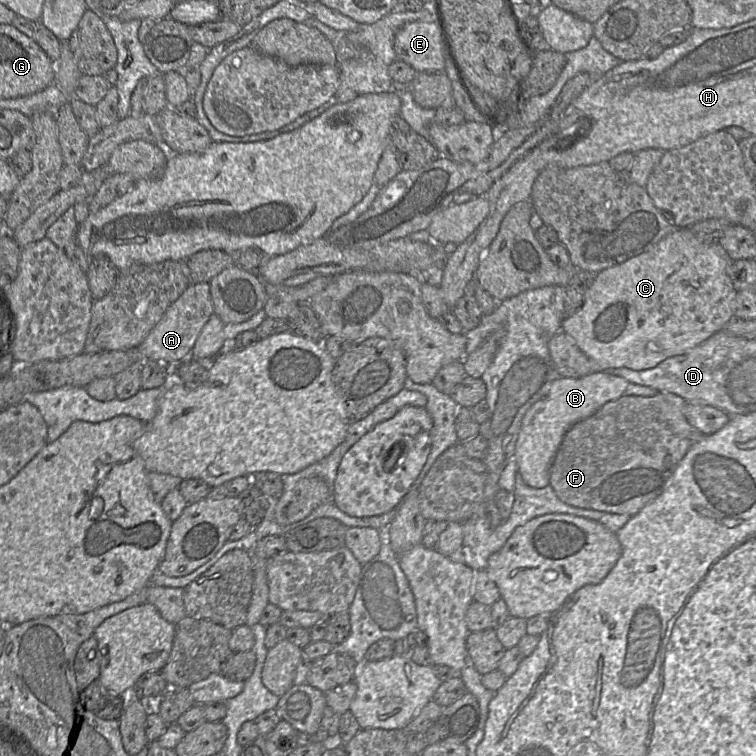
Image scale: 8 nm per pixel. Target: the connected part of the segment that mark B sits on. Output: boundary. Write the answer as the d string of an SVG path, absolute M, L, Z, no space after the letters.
M604 371L579 378L560 377L555 380L548 394L534 403L522 419L514 459L523 481L533 488L548 486L551 464L567 430L593 415L607 402L623 396L629 383L620 376Z

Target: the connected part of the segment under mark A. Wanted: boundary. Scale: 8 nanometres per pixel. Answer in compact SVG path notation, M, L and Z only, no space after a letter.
M209 283L190 284L182 295L167 308L160 321L137 347L139 360L161 362L170 368L186 360L190 357L202 328L213 313Z

